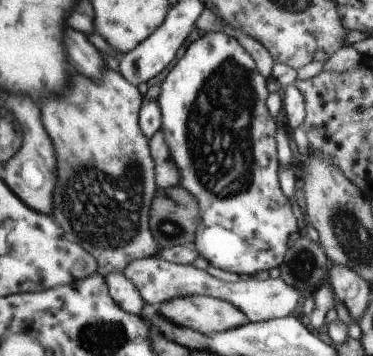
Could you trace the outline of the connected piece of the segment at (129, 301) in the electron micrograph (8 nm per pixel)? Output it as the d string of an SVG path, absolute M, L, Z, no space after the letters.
M110 272L105 276L105 280L109 285L110 296L120 308L123 308L127 313L141 315L145 305L144 299L136 286L124 276L124 272Z

